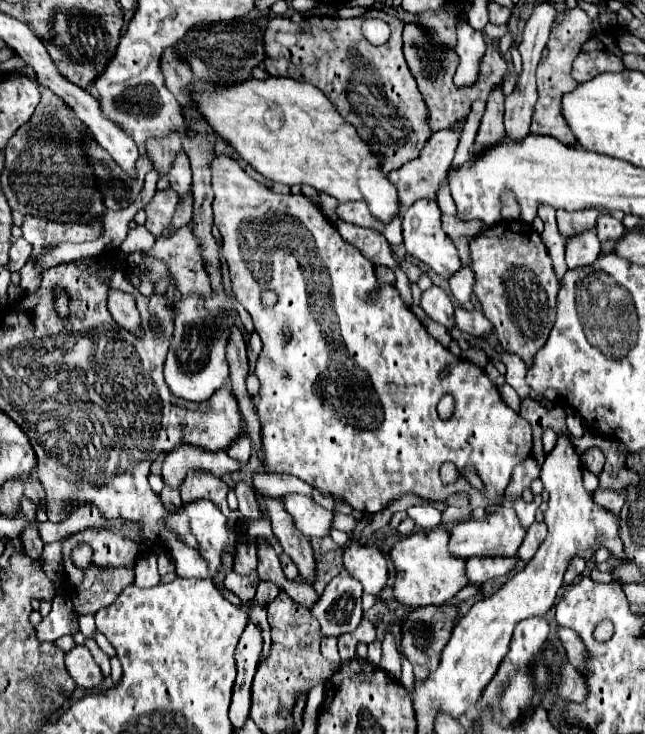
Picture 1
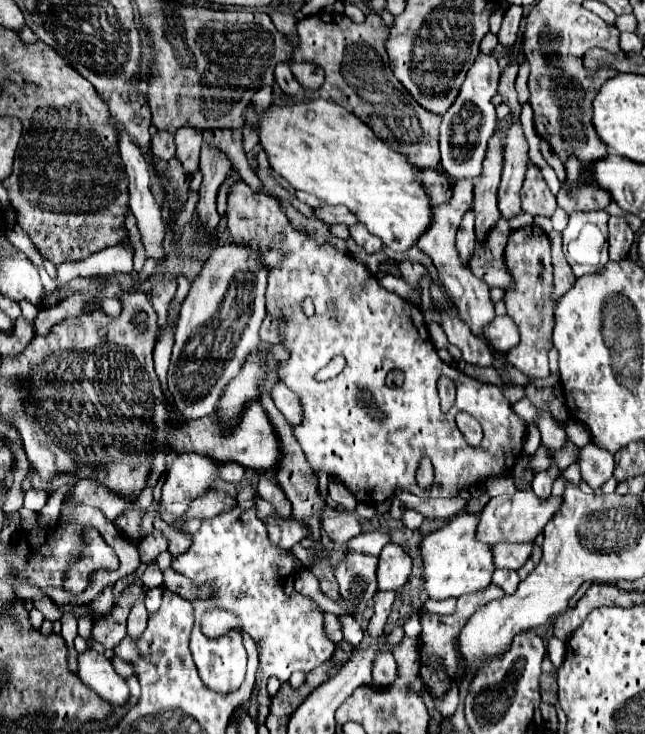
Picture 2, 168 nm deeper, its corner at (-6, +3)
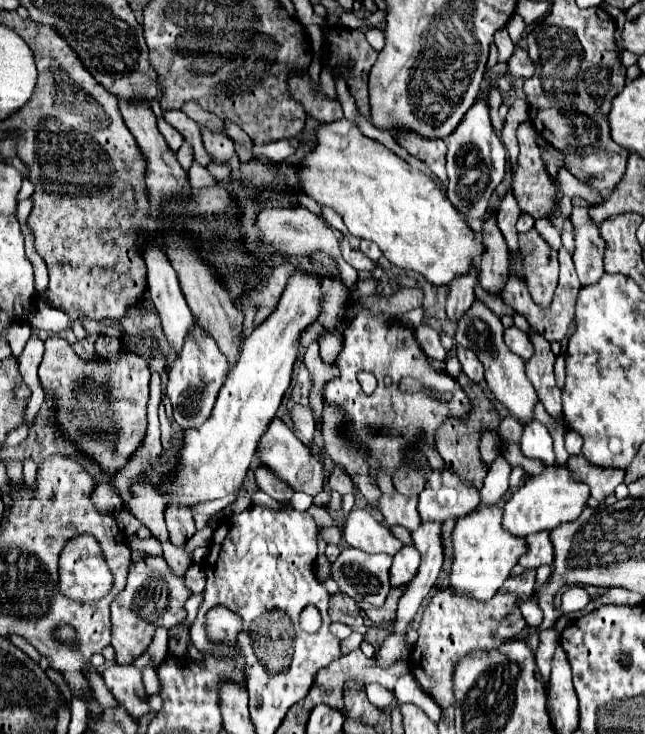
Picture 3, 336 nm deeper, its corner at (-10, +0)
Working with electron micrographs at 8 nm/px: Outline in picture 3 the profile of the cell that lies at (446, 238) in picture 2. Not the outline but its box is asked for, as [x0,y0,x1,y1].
[454,298,538,422]

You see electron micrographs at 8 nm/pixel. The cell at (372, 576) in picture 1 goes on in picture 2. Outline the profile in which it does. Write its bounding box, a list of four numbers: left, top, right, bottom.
[378,543,412,591]

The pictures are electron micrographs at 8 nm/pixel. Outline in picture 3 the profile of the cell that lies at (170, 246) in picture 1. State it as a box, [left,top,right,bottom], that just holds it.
[202,128,236,164]

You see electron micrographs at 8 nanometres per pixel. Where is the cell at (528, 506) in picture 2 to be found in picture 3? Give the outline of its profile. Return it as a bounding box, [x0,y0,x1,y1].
[502,466,590,536]

